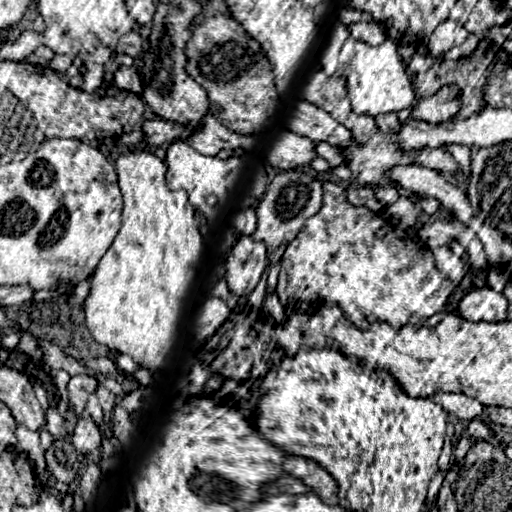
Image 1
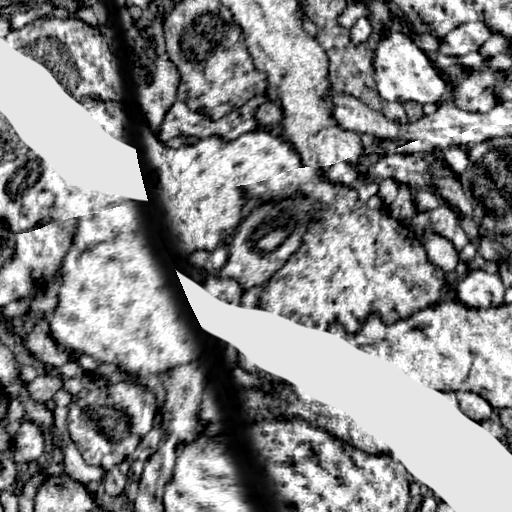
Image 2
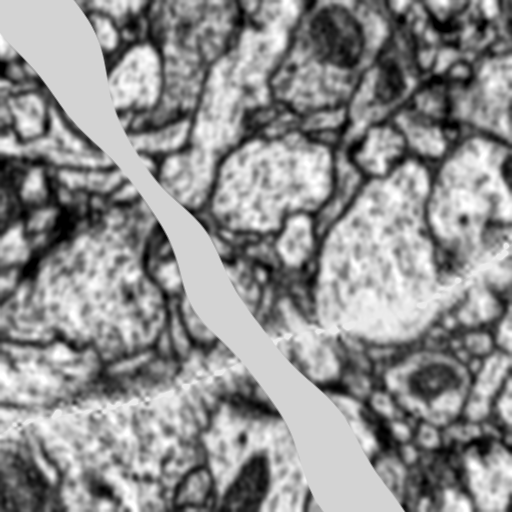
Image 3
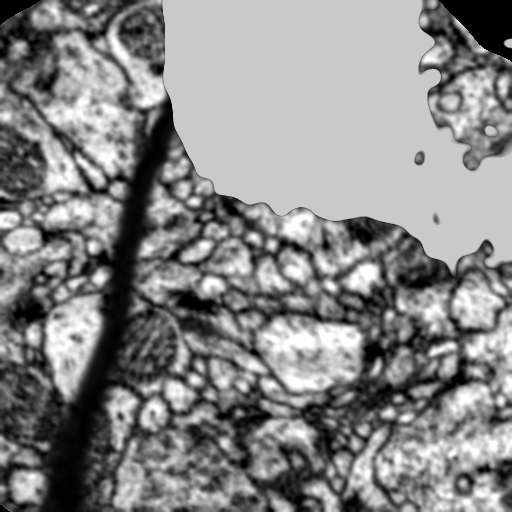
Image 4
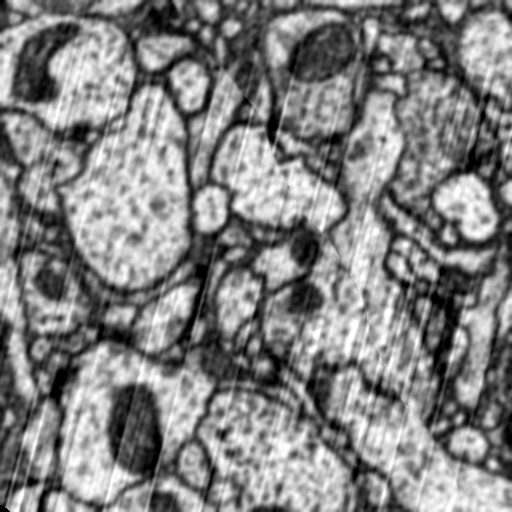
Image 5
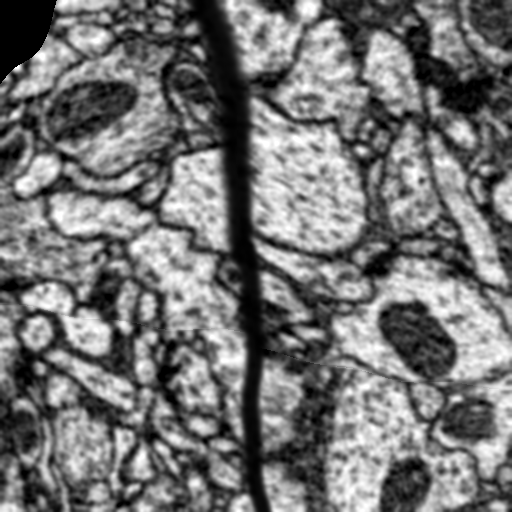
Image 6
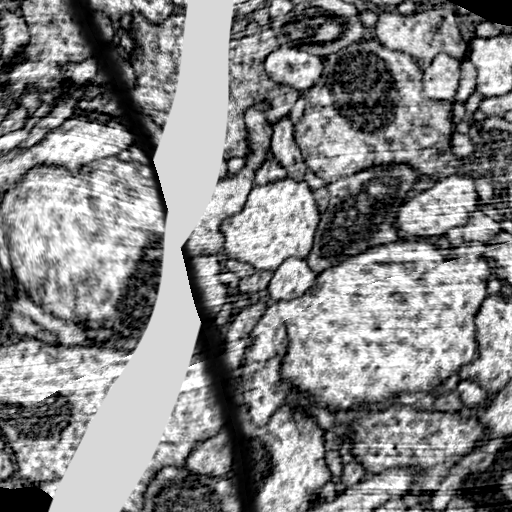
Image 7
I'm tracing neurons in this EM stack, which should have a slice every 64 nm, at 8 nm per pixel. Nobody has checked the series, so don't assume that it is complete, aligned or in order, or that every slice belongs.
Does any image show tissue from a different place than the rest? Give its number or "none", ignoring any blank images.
4

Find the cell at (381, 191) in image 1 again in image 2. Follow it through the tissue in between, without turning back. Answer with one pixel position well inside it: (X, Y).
(387, 190)

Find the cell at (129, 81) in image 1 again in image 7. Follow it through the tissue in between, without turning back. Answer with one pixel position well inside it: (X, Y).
(462, 146)

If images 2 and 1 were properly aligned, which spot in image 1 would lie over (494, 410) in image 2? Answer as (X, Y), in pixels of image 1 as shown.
(485, 409)

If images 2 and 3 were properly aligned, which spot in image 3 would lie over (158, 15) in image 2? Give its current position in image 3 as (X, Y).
(384, 16)

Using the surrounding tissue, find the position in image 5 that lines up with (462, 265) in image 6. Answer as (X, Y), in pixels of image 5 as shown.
(51, 381)

